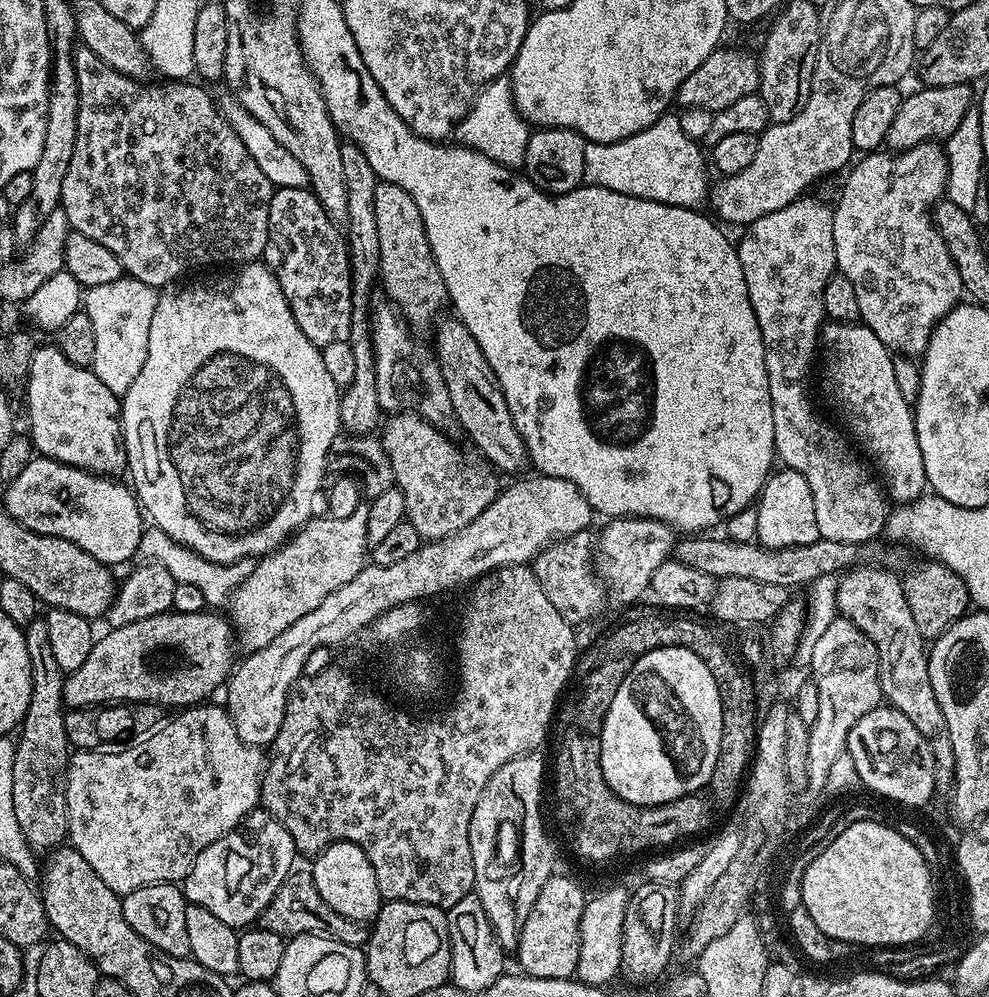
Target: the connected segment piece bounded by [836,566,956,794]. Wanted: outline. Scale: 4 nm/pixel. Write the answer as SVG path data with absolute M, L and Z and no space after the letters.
M860 566L841 579L836 596L839 615L860 628L877 648L883 699L906 714L908 723L926 738L936 763L936 792L947 793L956 778L954 746L950 742L950 730L946 730L946 714L942 714L942 706L934 698L934 686L930 686L929 649L924 636L918 634L910 606L906 606L903 579L883 566Z

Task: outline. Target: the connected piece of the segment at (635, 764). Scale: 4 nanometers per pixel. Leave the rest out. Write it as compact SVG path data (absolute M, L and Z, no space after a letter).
M670 646L669 648L652 649L649 652L641 651L638 656L636 661L631 661L628 672L624 675L622 686L618 686L618 692L604 716L600 733L600 749L603 753L601 766L602 774L605 775L610 790L614 790L614 794L618 794L618 798L622 798L634 806L657 808L659 804L674 802L675 799L683 796L699 793L714 774L719 756L719 742L722 741L722 700L719 698L718 686L714 682L714 677L707 670L705 662L690 650Z

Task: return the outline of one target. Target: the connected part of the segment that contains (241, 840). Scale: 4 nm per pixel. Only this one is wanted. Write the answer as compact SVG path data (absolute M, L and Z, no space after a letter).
M266 811L251 812L233 832L227 832L198 854L192 871L182 881L184 898L189 904L202 906L202 910L210 910L226 926L247 929L270 906L278 886L293 871L295 860L298 853L290 834L286 834L286 826Z

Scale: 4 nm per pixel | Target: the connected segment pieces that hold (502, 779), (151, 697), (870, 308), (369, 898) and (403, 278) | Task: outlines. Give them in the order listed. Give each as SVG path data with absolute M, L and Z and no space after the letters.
M539 751L514 757L490 778L474 818L470 818L470 854L474 862L474 895L490 918L496 941L505 950L514 950L520 941L526 914L534 910L542 886L550 878L552 840L544 833L540 817L540 787L544 784L544 760Z
M205 610L195 612L194 614L182 614L181 612L166 611L158 614L154 618L142 618L142 622L130 622L130 626L118 626L117 628L108 628L105 636L93 643L90 650L90 658L78 666L78 670L67 673L64 677L64 703L69 709L73 708L94 708L97 706L107 706L113 702L127 702L130 704L159 704L165 710L183 710L199 705L207 701L208 696L215 688L223 689L229 676L232 675L234 659L232 660L232 644L234 648L234 629L223 615L215 616L216 612Z
M929 142L895 154L888 150L877 150L861 155L859 159L860 164L853 163L847 169L846 175L843 177L843 179L845 178L844 189L841 190L840 197L834 200L832 213L834 214L836 267L839 275L850 278L850 282L854 285L854 295L858 298L858 310L863 324L870 330L874 330L874 334L878 334L878 338L885 344L889 352L909 358L920 358L924 355L928 339L935 330L937 322L950 309L961 303L962 297L965 295L962 278L958 274L958 266L954 266L954 258L950 258L950 250L946 246L946 242L942 242L942 234L938 234L935 224L932 223L932 209L944 196L944 187L948 177L948 153L939 143Z
M340 840L329 848L322 849L311 861L310 871L314 886L318 886L318 894L322 894L330 910L347 920L375 921L382 903L380 877L377 876L370 858L366 858L366 854L358 845Z
M394 182L377 183L374 190L374 219L378 221L379 279L382 288L384 284L385 294L389 296L385 297L413 329L419 330L428 323L431 325L441 315L440 307L449 303L448 287L438 270L438 262L434 262L422 214L418 214L418 202L414 202L414 198Z

